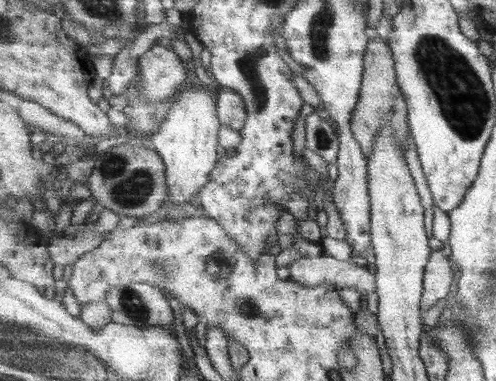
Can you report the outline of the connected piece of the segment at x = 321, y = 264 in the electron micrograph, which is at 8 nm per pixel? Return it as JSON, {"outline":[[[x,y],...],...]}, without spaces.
{"outline":[[[327,254],[312,258],[300,257],[292,261],[287,269],[288,279],[306,286],[326,282],[334,285],[338,291],[344,288],[354,288],[361,293],[377,291],[377,277],[368,271],[366,265],[351,260],[342,261]]]}

